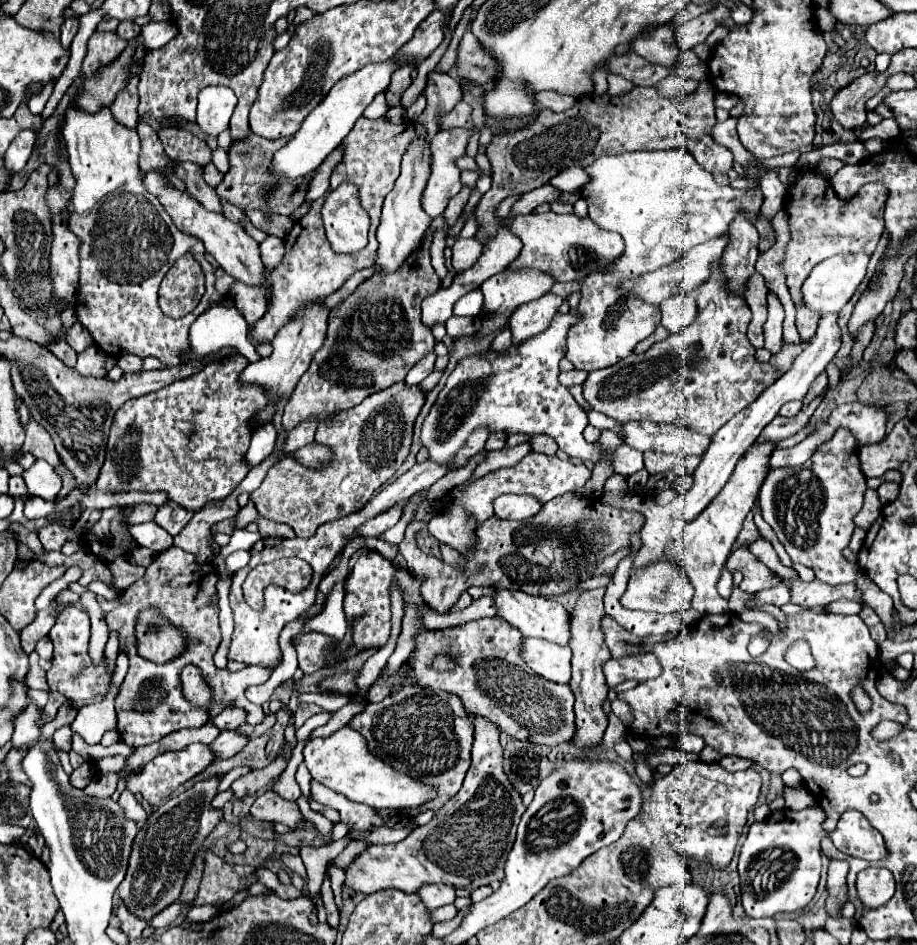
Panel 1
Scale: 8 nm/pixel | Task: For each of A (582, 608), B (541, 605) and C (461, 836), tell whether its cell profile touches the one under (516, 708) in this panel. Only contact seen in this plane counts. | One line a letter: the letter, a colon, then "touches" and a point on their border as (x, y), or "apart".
A: touches (573, 710)
B: touches (512, 625)
C: touches (488, 719)

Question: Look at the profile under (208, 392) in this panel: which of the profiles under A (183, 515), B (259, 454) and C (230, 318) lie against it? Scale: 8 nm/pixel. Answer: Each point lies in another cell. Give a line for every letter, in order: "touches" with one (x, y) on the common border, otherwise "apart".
A: touches (181, 505)
B: touches (248, 448)
C: touches (243, 355)

